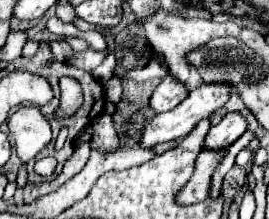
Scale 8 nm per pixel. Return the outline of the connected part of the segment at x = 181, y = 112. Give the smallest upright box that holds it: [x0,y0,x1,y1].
[137,84,231,148]

